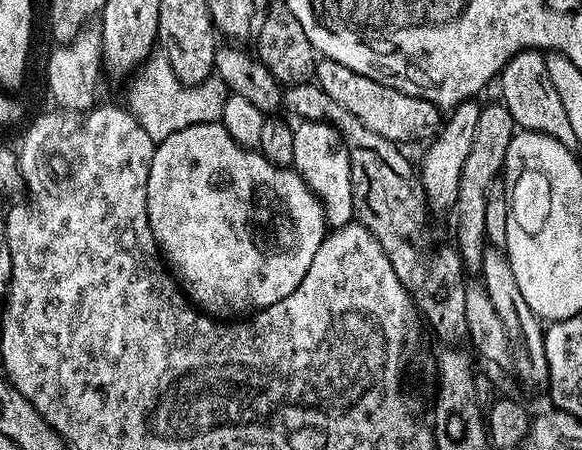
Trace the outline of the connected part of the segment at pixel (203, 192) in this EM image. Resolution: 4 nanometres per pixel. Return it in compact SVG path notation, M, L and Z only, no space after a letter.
M221 122L188 126L184 130L176 130L176 134L168 138L157 141L152 158L152 170L148 170L148 222L165 263L180 277L181 291L203 313L214 318L238 318L241 317L238 316L241 312L253 314L288 298L288 294L292 294L292 290L300 286L304 274L308 274L308 266L312 266L316 250L328 235L328 225L321 202L310 193L309 186L293 167L279 168L277 164L268 162L268 158L264 158L261 152L252 148L241 148Z

